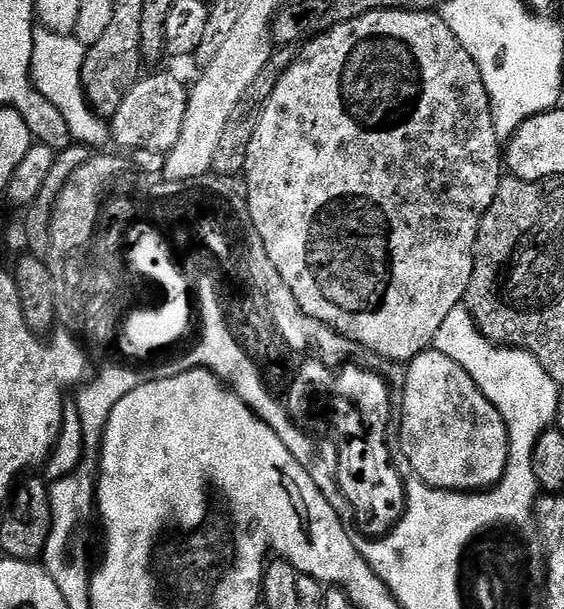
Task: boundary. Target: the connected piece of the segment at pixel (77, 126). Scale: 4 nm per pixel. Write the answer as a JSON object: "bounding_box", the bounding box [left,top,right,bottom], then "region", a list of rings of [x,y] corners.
{"bounding_box":[32,27,110,149],"region":[[[43,27],[32,30],[32,83],[35,89],[58,107],[62,119],[68,124],[73,142],[81,141],[92,149],[100,149],[110,141],[110,125],[88,104],[83,87],[83,61],[86,46],[74,35],[58,35]]]}

